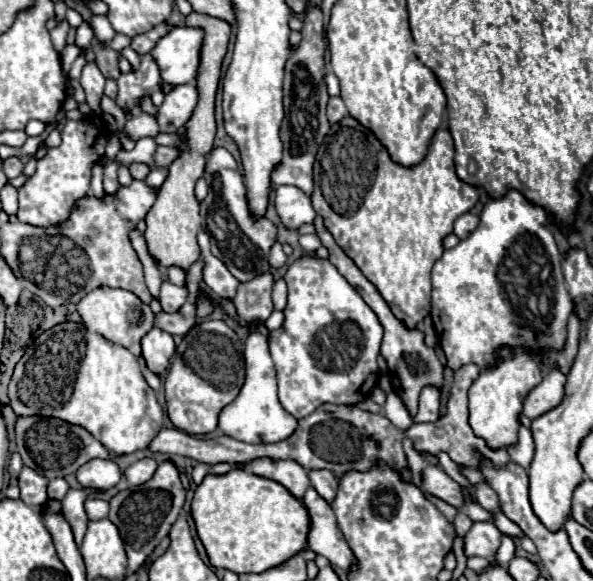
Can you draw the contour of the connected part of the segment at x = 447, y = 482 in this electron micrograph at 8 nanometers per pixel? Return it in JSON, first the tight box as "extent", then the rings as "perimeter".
{"extent":[422,464,464,508],"perimeter":[[[428,464],[424,468],[424,472],[422,472],[422,486],[432,496],[442,498],[444,502],[448,502],[448,504],[452,504],[456,508],[464,508],[462,486],[458,482],[454,482],[442,468]]]}

